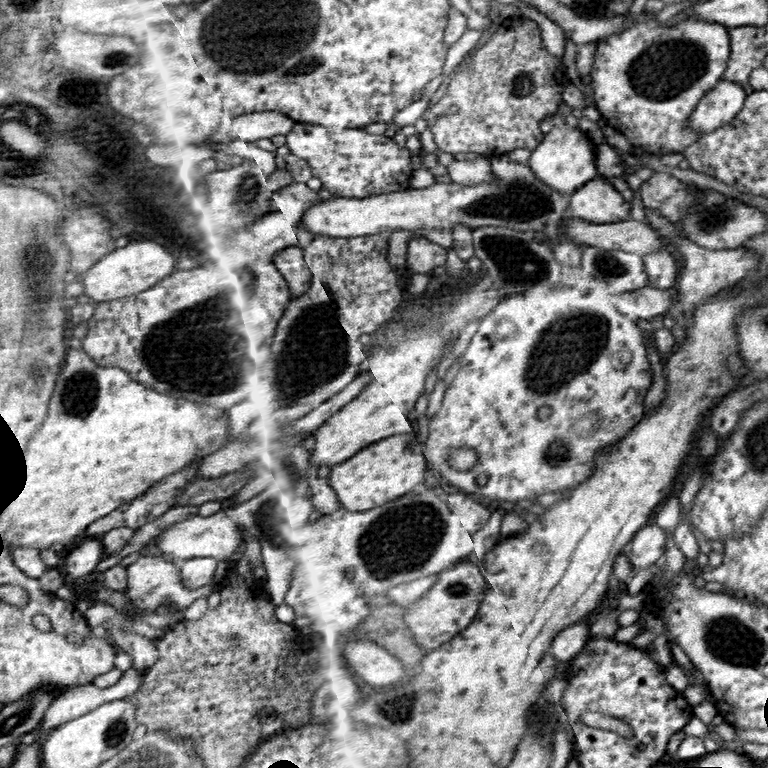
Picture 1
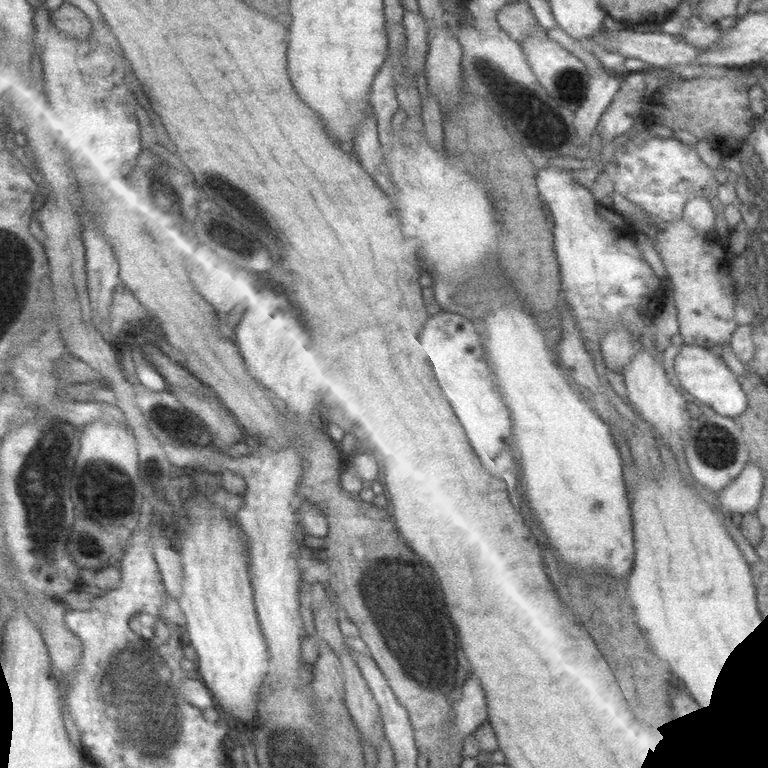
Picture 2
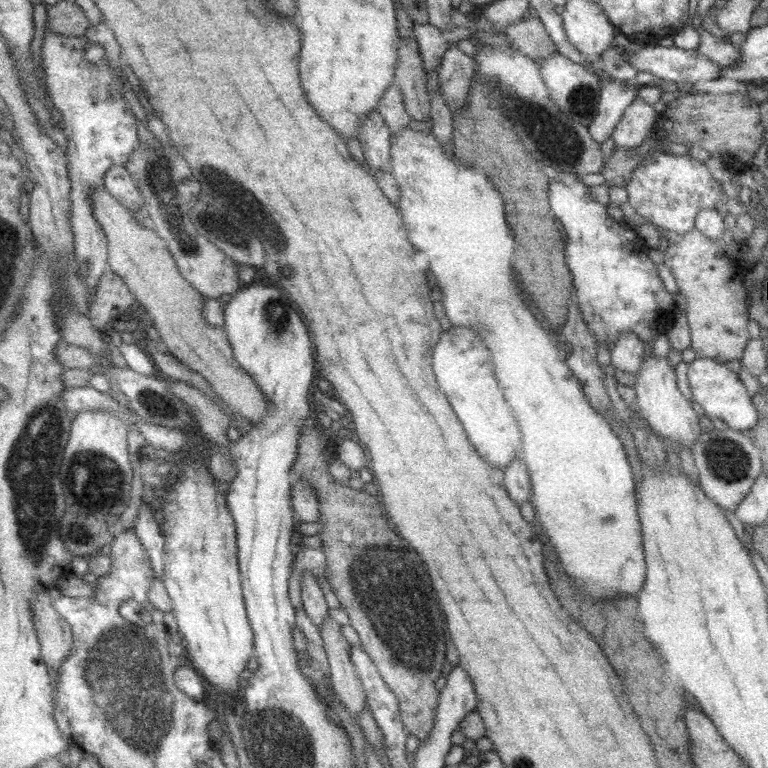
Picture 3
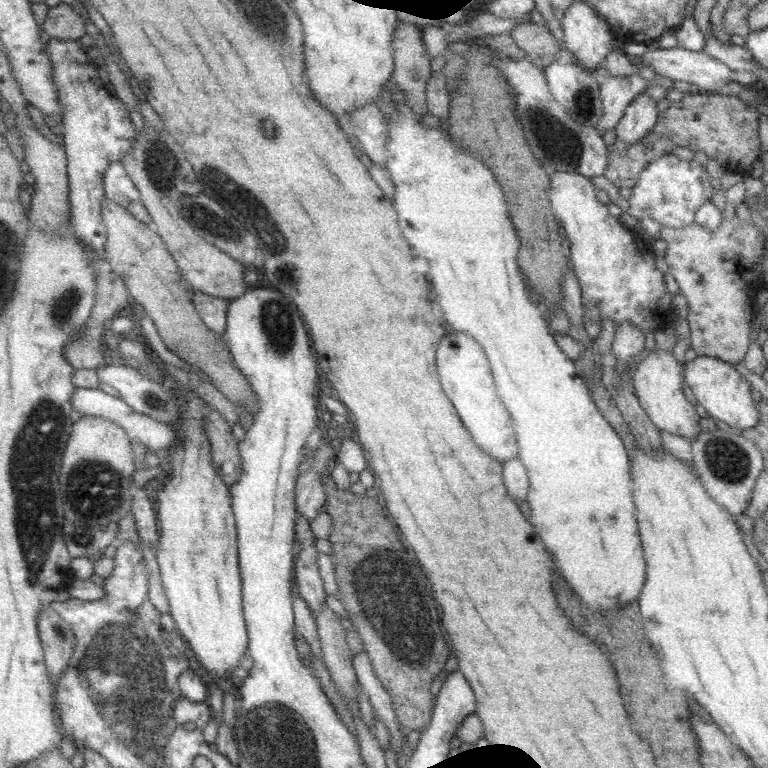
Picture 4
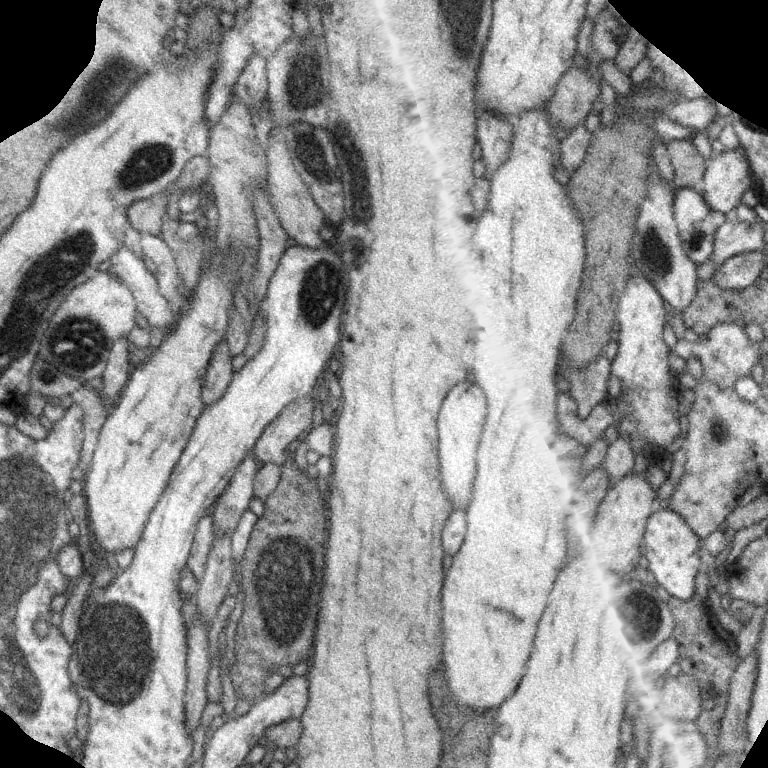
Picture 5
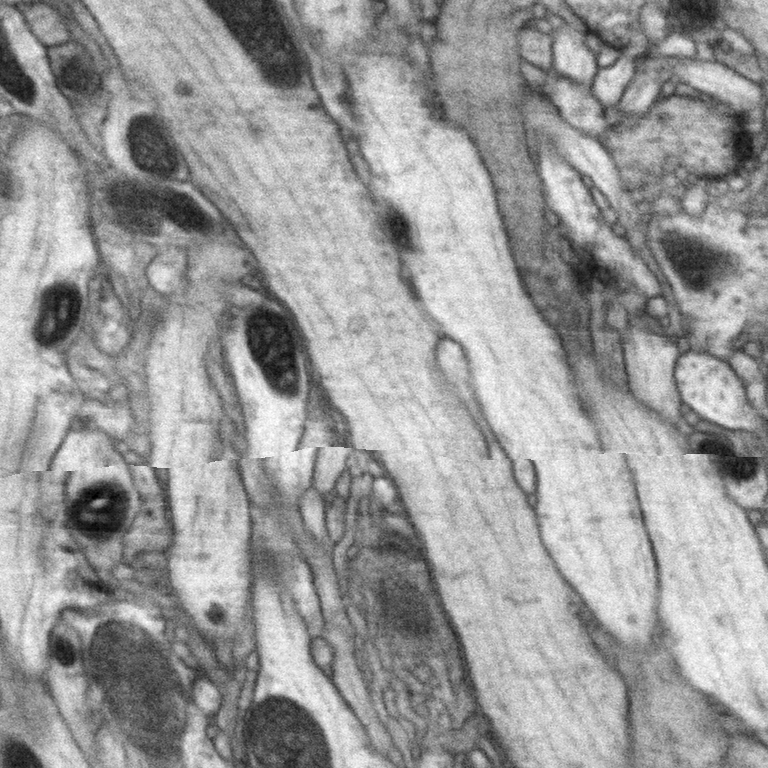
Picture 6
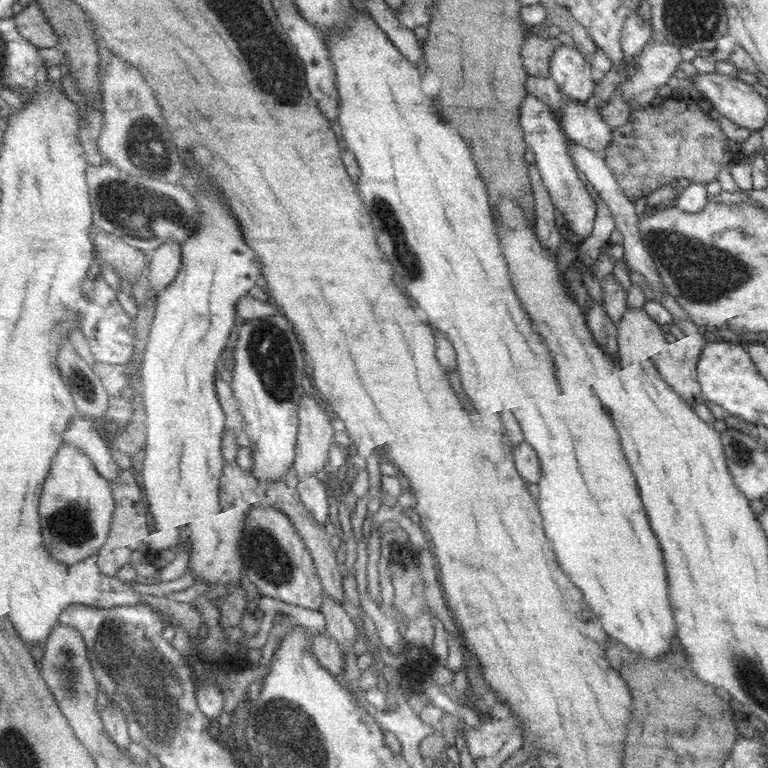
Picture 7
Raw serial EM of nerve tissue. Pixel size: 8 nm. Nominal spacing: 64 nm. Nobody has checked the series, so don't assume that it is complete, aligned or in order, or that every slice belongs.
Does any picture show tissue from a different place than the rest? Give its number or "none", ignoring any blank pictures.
1

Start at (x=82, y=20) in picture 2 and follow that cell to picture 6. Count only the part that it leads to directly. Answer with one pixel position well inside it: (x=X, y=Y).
(x=48, y=22)

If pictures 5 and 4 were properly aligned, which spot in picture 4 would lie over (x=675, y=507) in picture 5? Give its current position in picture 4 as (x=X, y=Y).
(x=702, y=350)

